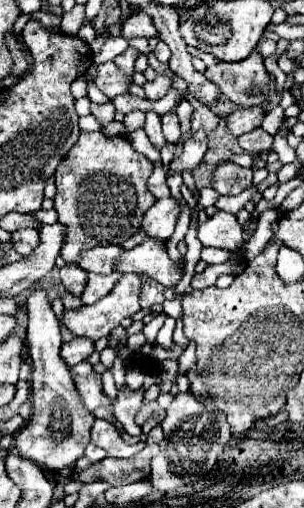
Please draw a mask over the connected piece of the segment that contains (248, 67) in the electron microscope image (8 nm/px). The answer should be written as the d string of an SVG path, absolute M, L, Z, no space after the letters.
M254 51L244 61L218 63L204 71L214 81L222 95L240 107L256 107L268 99L270 73L264 67L264 57Z

